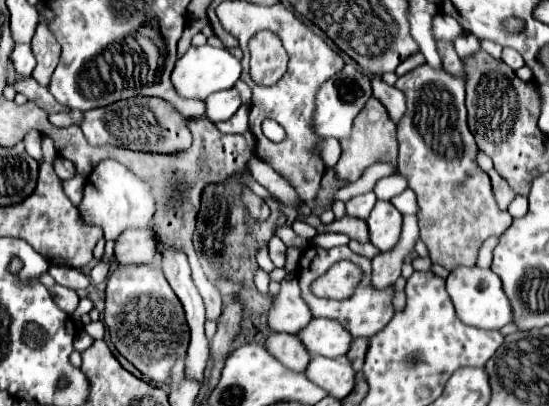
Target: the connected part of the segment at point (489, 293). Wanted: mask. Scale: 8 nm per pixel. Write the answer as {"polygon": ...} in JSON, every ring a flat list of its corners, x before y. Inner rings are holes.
{"polygon":[[455,267,447,279,447,293,455,305,457,317,465,325,473,325,479,329,501,329,503,325,511,323,511,305,507,301,507,295,503,293,499,277,491,269,481,269,481,267]]}

